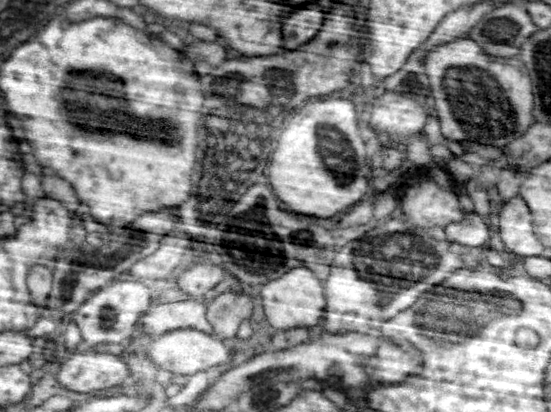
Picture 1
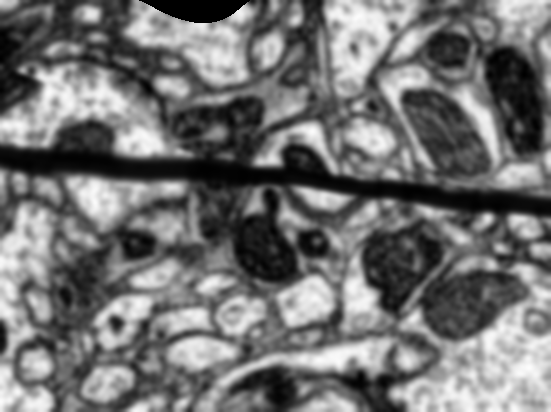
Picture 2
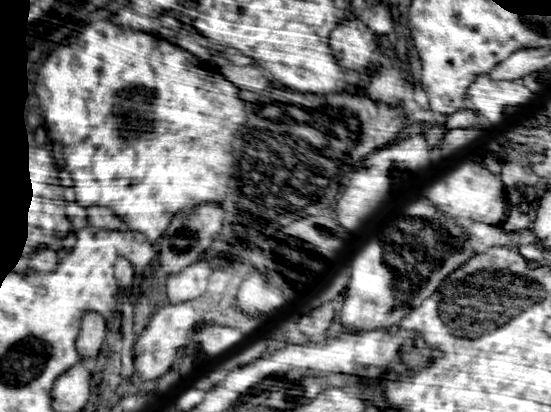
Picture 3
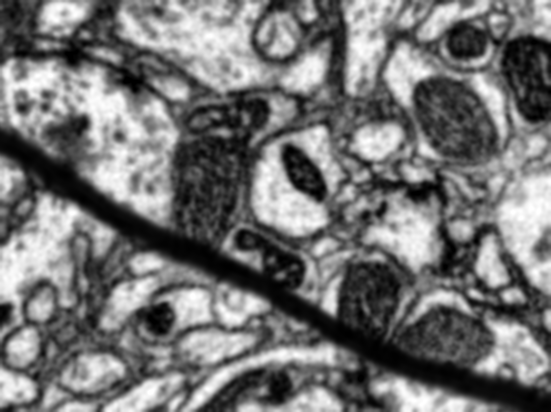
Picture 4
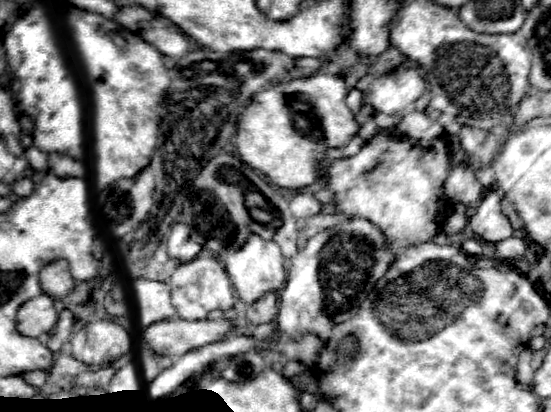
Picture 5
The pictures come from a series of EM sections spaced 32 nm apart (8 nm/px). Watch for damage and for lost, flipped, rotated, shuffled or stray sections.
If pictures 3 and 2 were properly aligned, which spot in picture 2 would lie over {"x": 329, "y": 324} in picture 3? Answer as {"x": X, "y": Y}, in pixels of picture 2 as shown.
{"x": 320, "y": 336}

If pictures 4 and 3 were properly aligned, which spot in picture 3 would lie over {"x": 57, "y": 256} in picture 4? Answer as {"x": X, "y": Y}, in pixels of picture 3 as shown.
{"x": 103, "y": 284}

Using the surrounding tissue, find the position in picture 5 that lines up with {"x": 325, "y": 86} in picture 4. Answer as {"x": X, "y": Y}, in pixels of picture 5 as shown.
{"x": 330, "y": 48}

